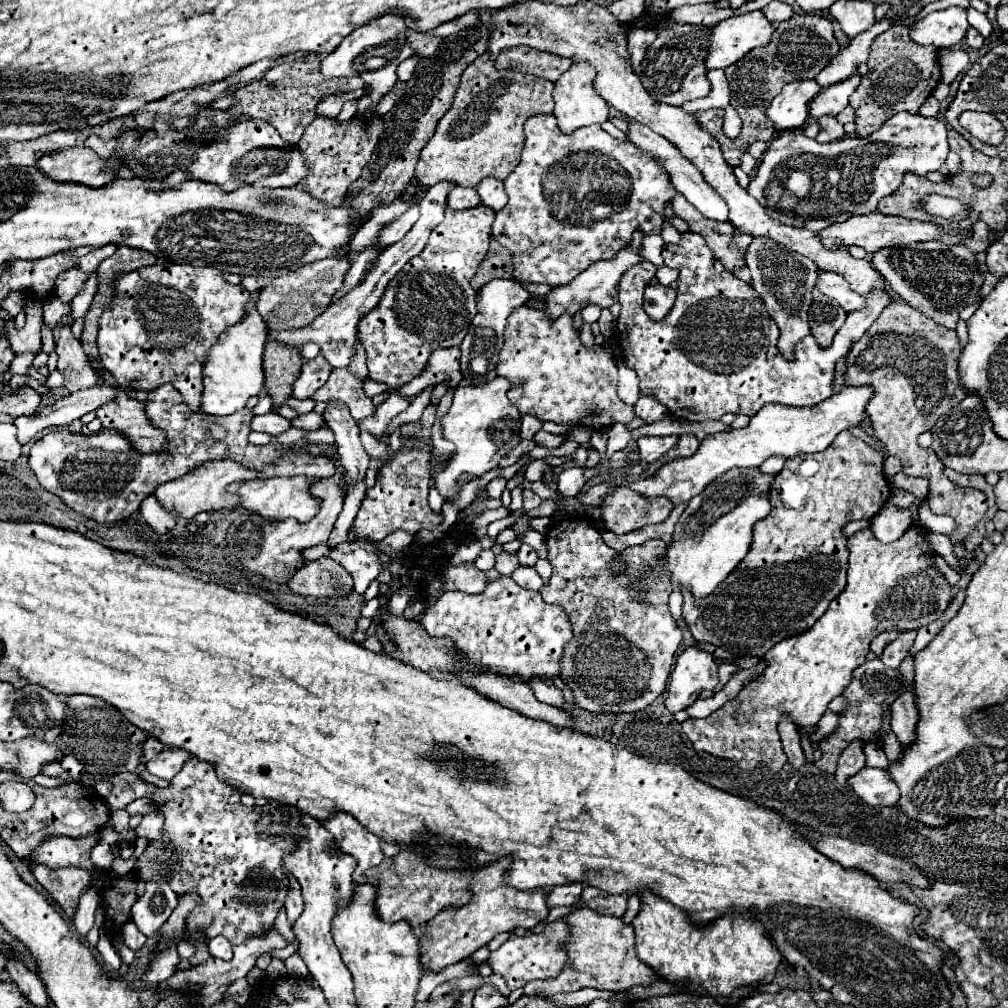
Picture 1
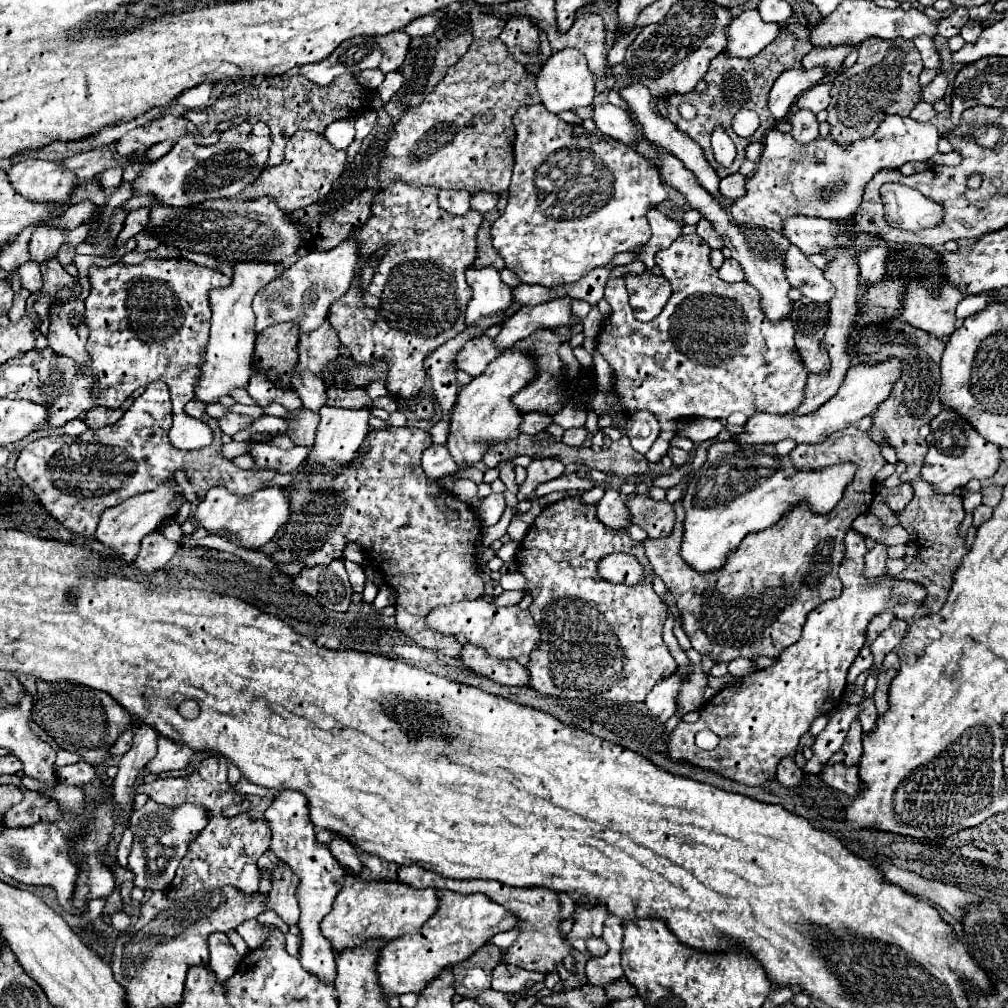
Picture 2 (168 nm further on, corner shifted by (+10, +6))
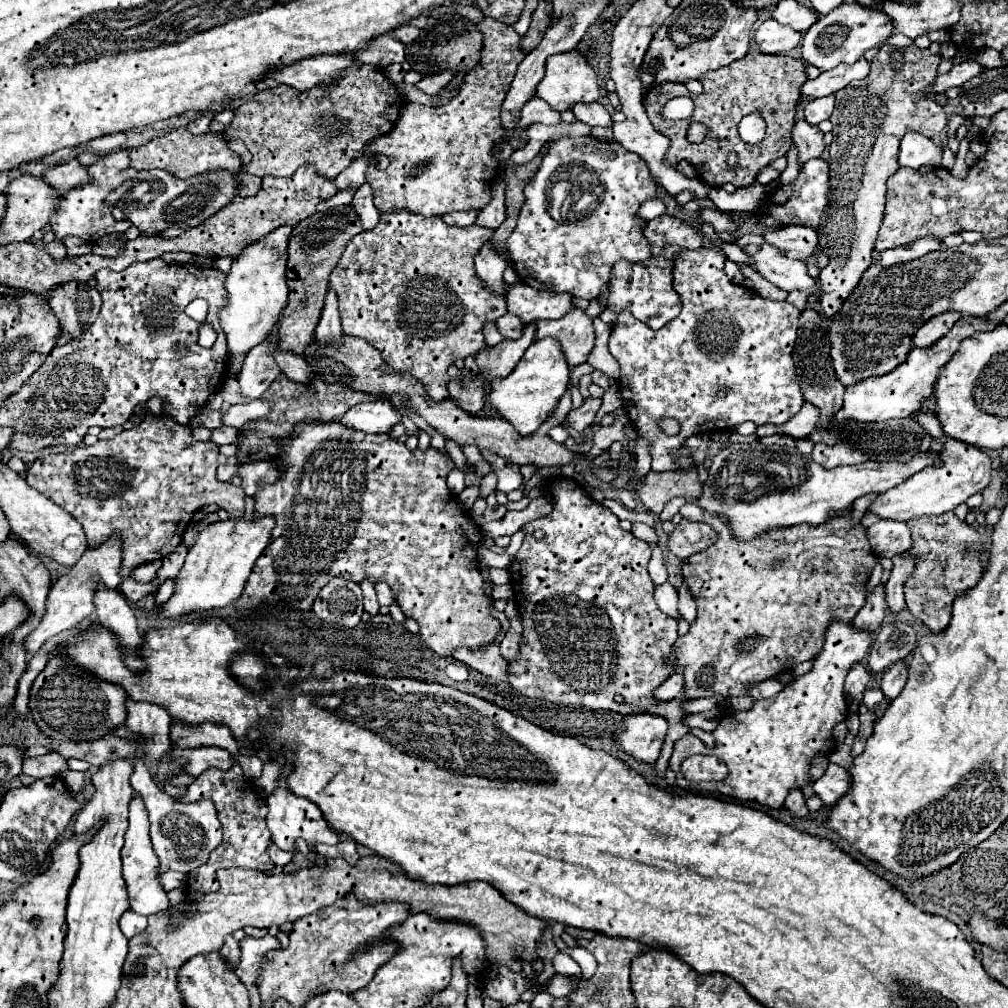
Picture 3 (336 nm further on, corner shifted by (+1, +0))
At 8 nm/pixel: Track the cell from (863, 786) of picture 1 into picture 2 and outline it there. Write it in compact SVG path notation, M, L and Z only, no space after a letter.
M842 763L830 765L828 769L822 769L820 777L824 779L824 783L828 787L840 789L852 797L856 797L856 793L862 791L862 779L858 775L858 767L844 767Z

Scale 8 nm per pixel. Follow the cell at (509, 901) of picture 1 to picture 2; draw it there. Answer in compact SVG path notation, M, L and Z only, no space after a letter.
M444 889L440 891L440 909L418 929L418 933L402 935L386 943L378 961L380 983L384 985L386 995L420 991L428 981L440 975L444 967L452 967L454 963L468 959L492 935L496 935L498 931L508 931L516 927L516 923L516 915L482 893L460 895Z

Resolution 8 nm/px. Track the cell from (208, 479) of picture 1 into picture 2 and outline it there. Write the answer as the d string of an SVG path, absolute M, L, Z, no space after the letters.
M164 481L154 491L148 491L148 493L142 493L142 495L134 495L134 497L126 499L124 503L106 509L102 513L102 517L100 517L100 523L98 523L98 529L96 529L94 537L98 541L106 543L114 557L120 557L122 561L132 561L138 555L138 551L140 551L142 537L146 533L154 531L166 517L174 517L176 511L184 503L188 503L186 495L178 493L174 487L176 487L174 481Z

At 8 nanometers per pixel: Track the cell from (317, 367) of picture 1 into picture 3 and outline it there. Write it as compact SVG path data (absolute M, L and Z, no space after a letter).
M329 287L319 325L315 329L315 339L321 343L333 343L333 339L341 339L341 335L343 331L341 331L341 319L339 319L339 309L337 309L337 295Z

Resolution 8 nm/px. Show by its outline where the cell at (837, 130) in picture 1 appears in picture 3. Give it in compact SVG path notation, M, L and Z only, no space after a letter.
M795 121L791 135L793 135L793 145L799 151L799 157L797 157L799 167L803 167L805 161L823 155L825 143L823 143L823 133L819 131L819 127L809 125L805 121Z

